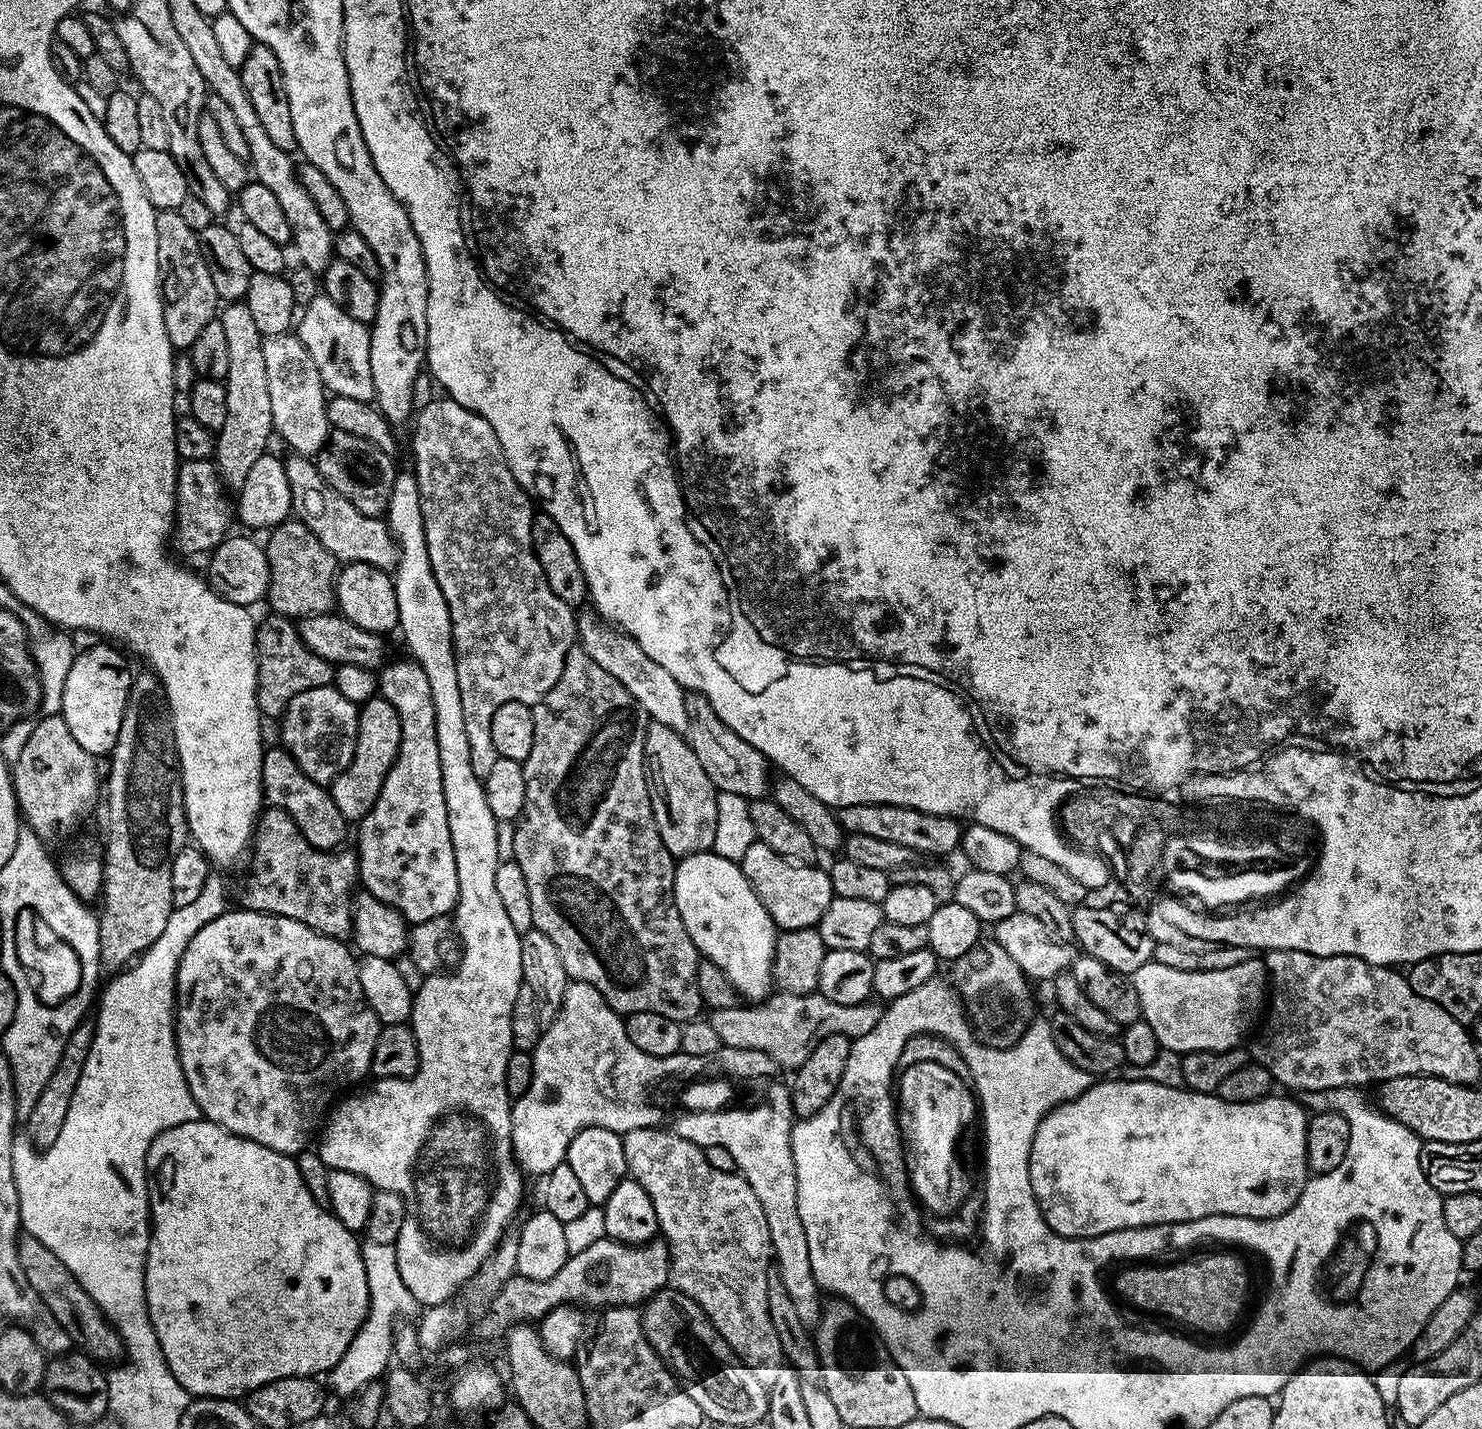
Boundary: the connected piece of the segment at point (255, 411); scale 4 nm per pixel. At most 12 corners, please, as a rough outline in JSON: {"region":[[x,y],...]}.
{"region":[[248,305],[218,319],[230,350],[214,463],[229,489],[273,439],[261,336]]}

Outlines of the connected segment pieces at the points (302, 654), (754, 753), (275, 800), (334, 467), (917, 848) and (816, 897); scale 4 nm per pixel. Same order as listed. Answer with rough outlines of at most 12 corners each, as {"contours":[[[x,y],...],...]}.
{"contours":[[[287,616],[256,629],[256,705],[279,718],[302,690],[327,688],[318,658]],[[700,692],[687,693],[687,742],[716,791],[770,792],[770,761]],[[282,746],[262,758],[271,807],[323,852],[350,836],[331,791]],[[329,431],[314,457],[364,516],[383,517],[398,475],[374,442]],[[893,804],[839,809],[845,833],[955,853],[962,824]],[[758,839],[738,863],[777,929],[819,925],[833,898],[823,867]]]}

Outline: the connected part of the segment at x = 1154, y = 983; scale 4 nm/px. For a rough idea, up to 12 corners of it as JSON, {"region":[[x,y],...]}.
{"region":[[1263,959],[1130,976],[1161,1049],[1224,1052],[1259,1019]]}

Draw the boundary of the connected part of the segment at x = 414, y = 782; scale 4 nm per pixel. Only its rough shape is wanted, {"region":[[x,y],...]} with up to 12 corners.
{"region":[[411,658],[379,695],[402,742],[358,821],[363,891],[409,925],[448,916],[458,870],[434,694]]}

